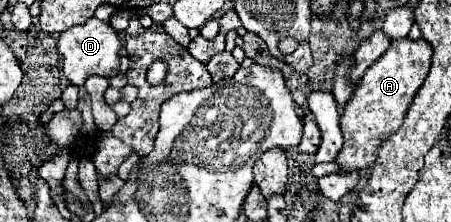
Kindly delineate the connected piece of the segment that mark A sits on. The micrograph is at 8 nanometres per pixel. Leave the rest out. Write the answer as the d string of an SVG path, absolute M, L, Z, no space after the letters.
M401 39L393 41L389 49L367 69L363 79L357 83L351 99L345 103L341 113L341 131L343 131L343 147L337 155L337 165L341 173L361 171L371 167L377 159L377 149L391 131L397 131L407 115L407 107L411 105L415 93L425 81L431 65L431 47L423 39L411 41Z

